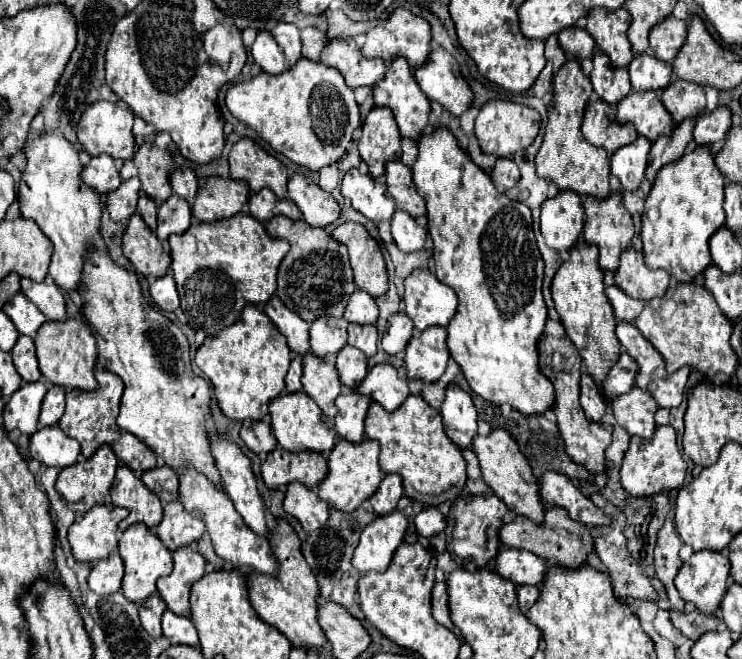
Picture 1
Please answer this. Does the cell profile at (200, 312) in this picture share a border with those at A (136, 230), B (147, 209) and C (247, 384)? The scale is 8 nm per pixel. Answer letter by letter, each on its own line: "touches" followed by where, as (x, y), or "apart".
A: touches (170, 262)
B: apart
C: touches (226, 326)

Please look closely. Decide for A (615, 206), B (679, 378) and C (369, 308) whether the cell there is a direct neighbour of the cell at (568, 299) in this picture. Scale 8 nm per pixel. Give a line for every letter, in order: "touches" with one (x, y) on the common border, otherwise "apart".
A: touches (598, 252)
B: touches (618, 338)
C: apart

